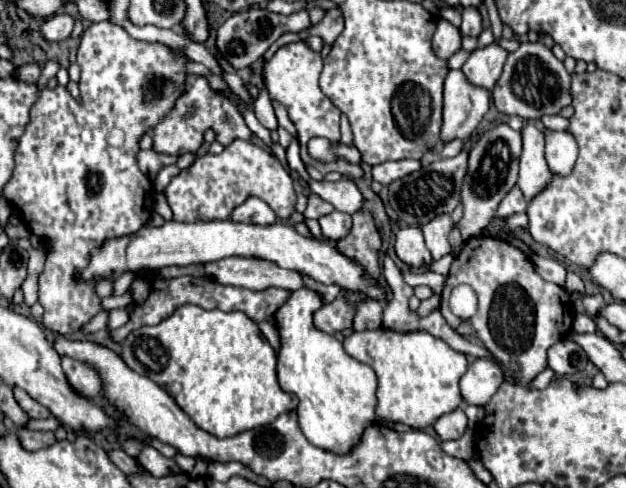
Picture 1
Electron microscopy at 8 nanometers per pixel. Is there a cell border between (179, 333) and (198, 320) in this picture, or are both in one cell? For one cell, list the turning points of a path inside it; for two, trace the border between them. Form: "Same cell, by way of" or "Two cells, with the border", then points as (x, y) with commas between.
Same cell, by way of (183, 330), (194, 327)

